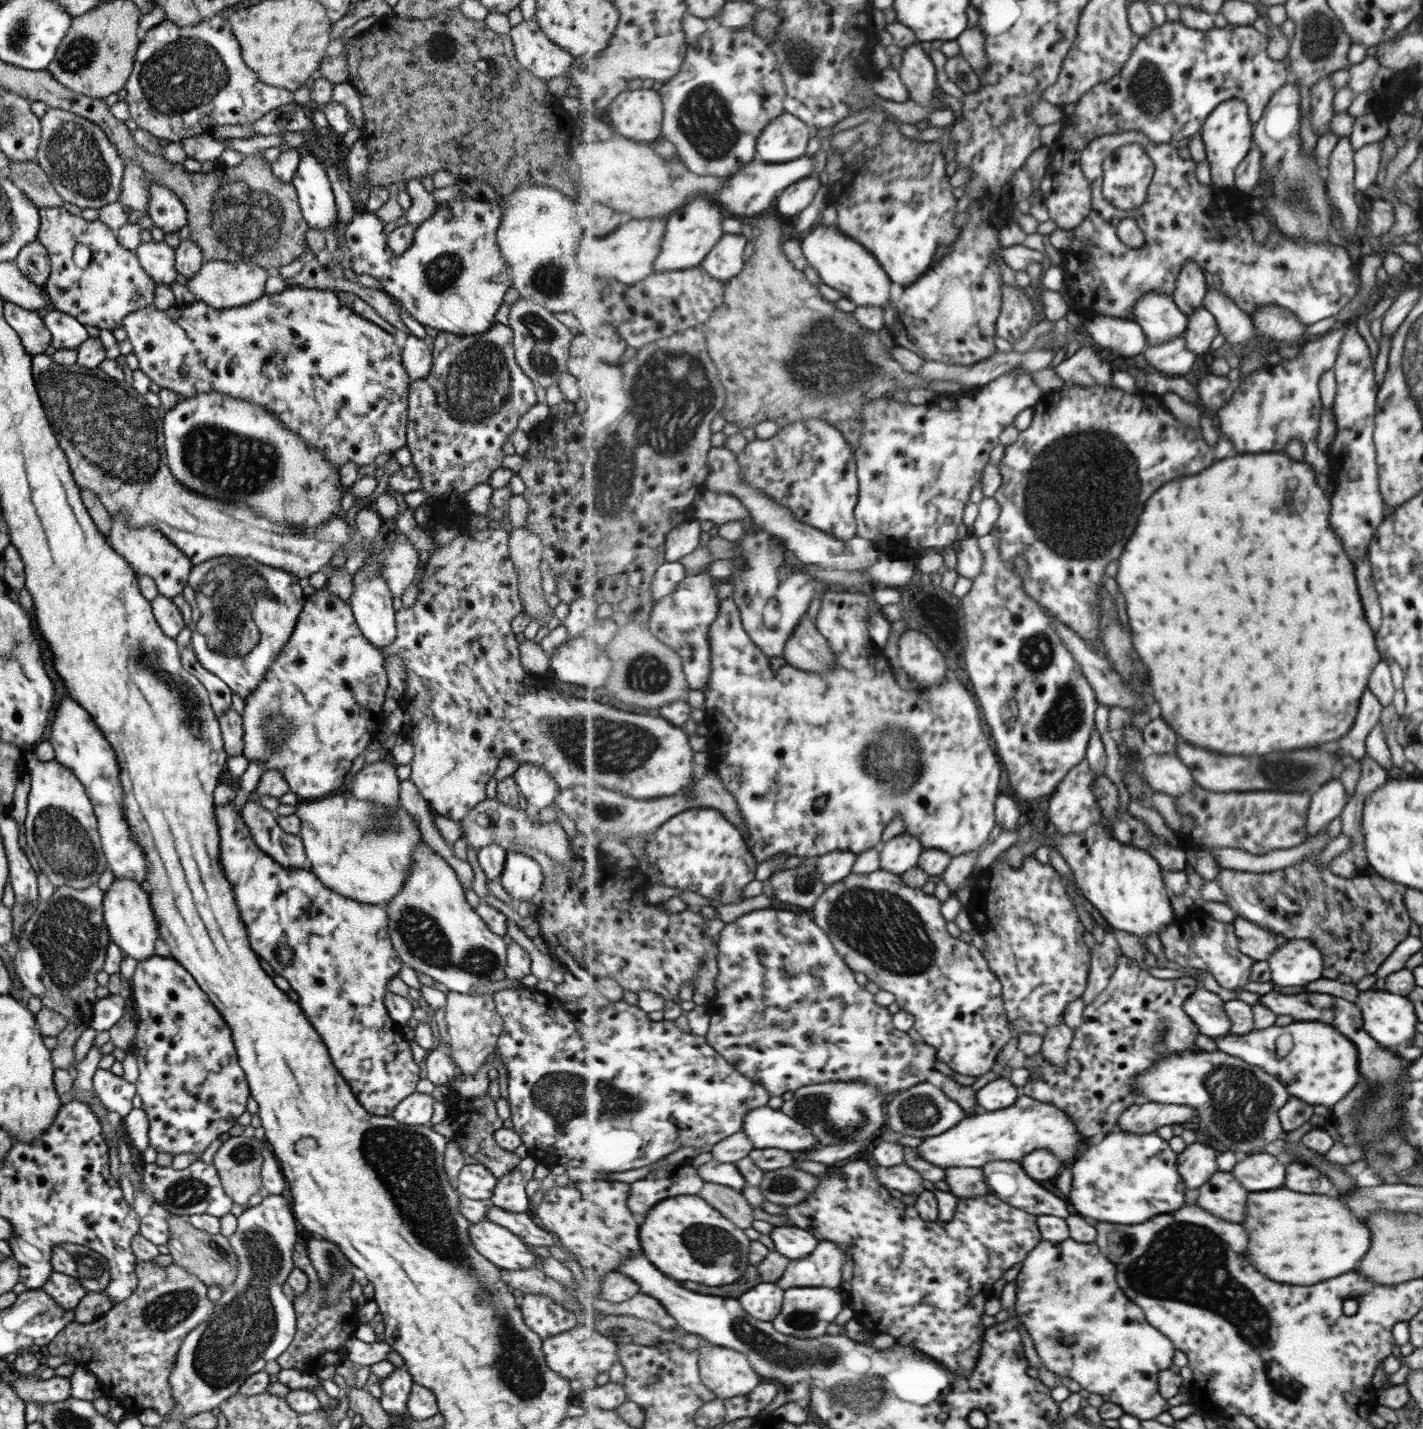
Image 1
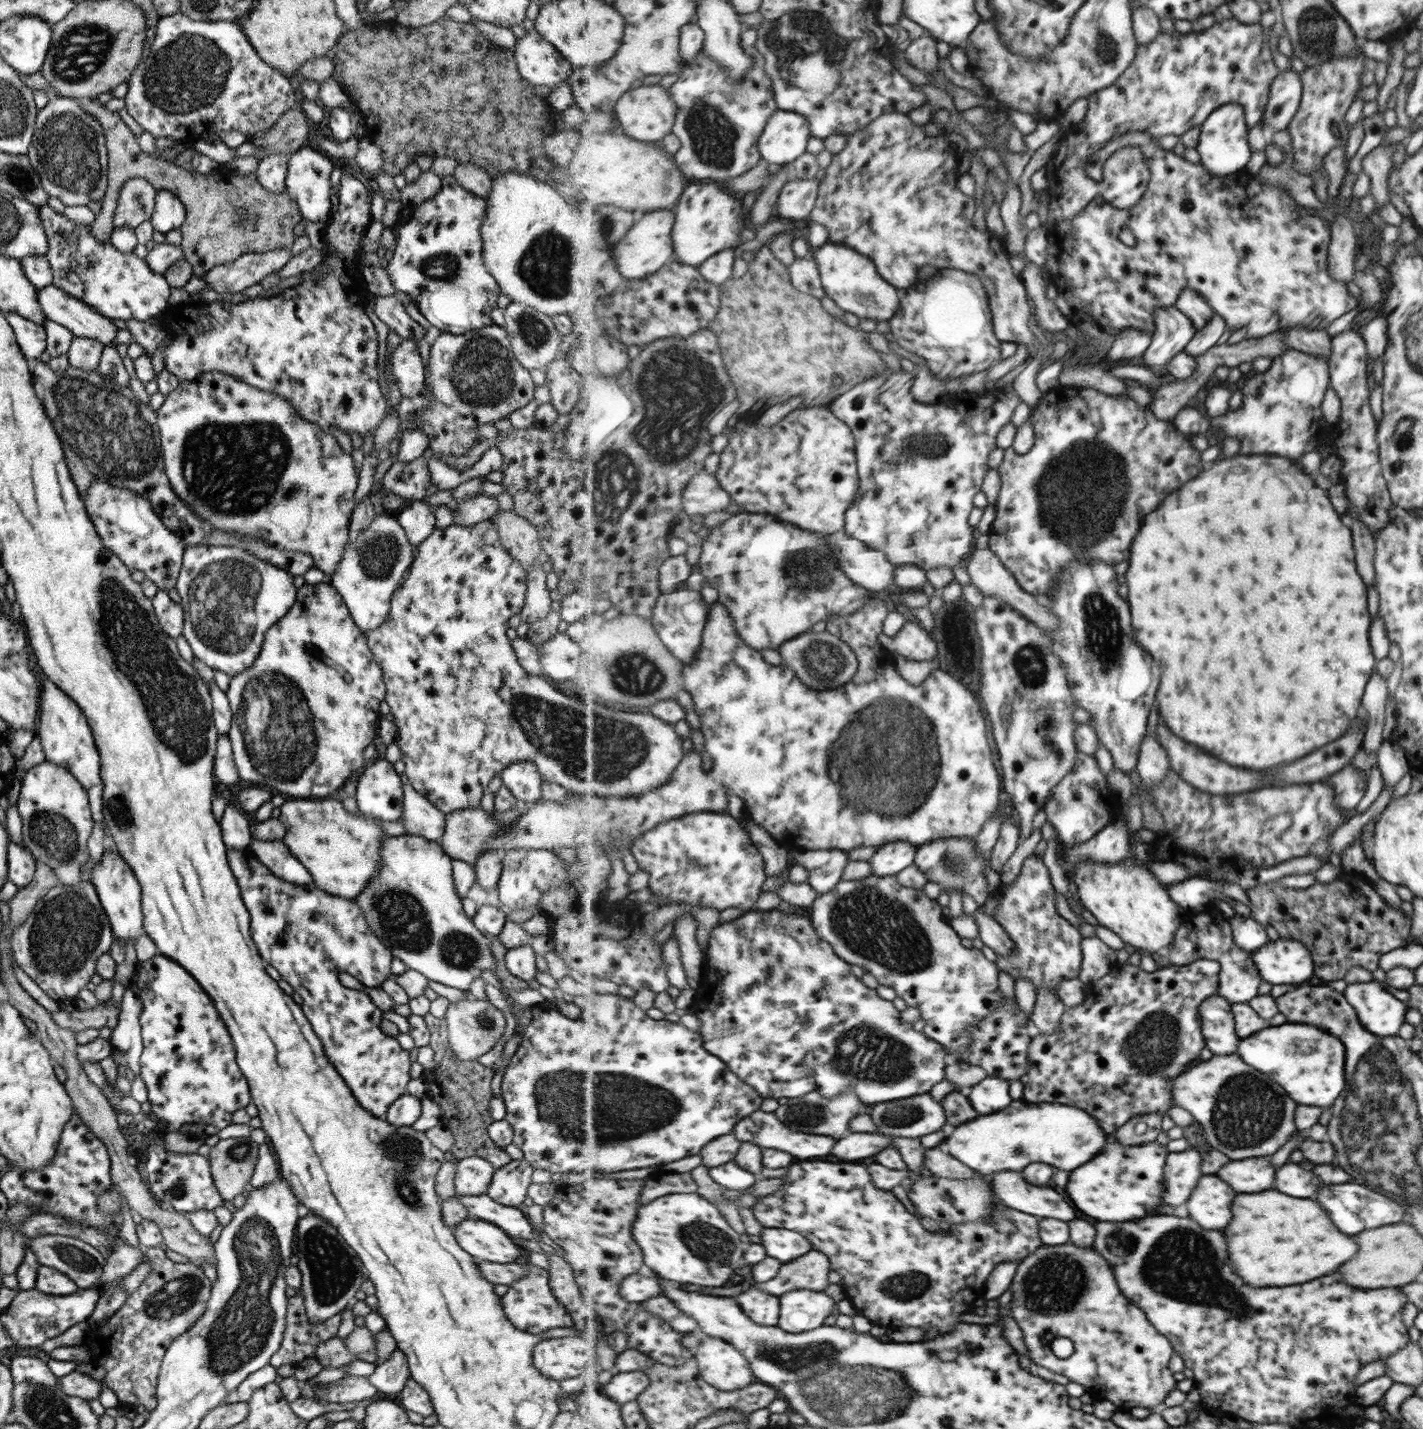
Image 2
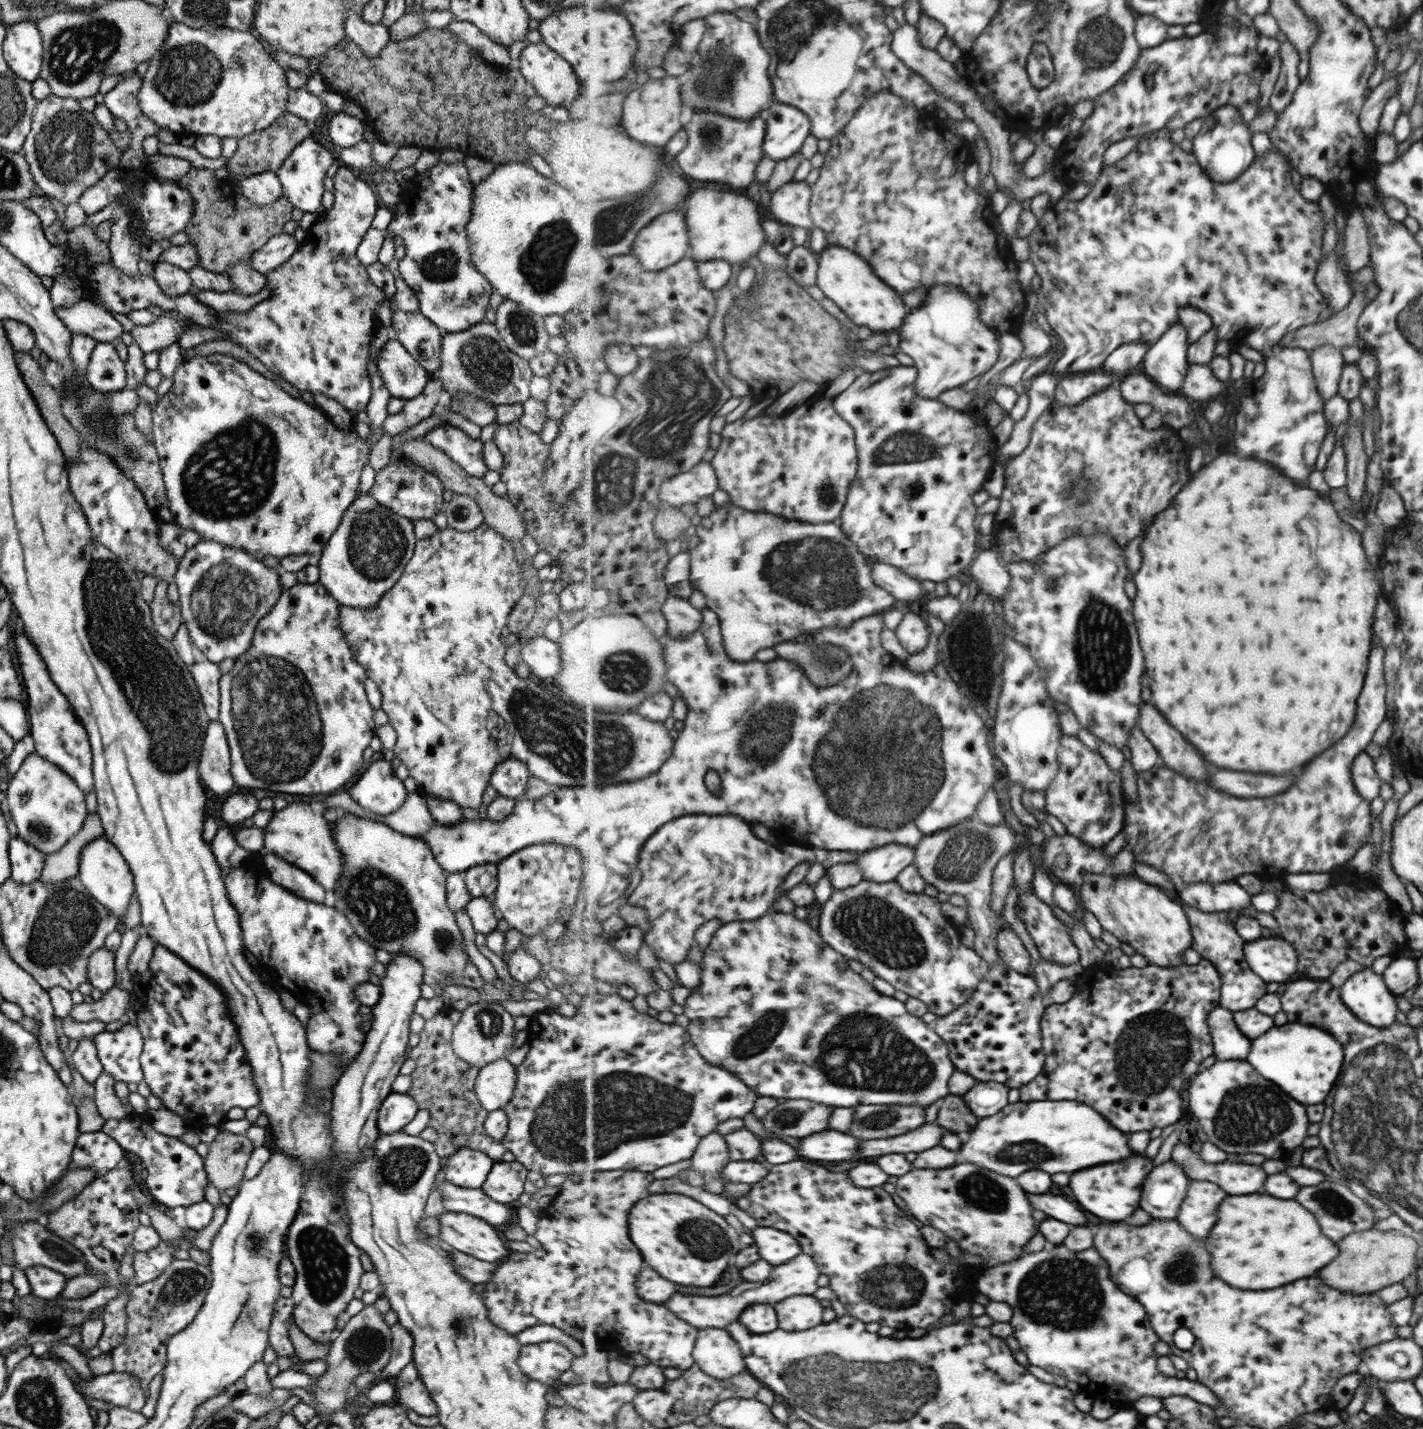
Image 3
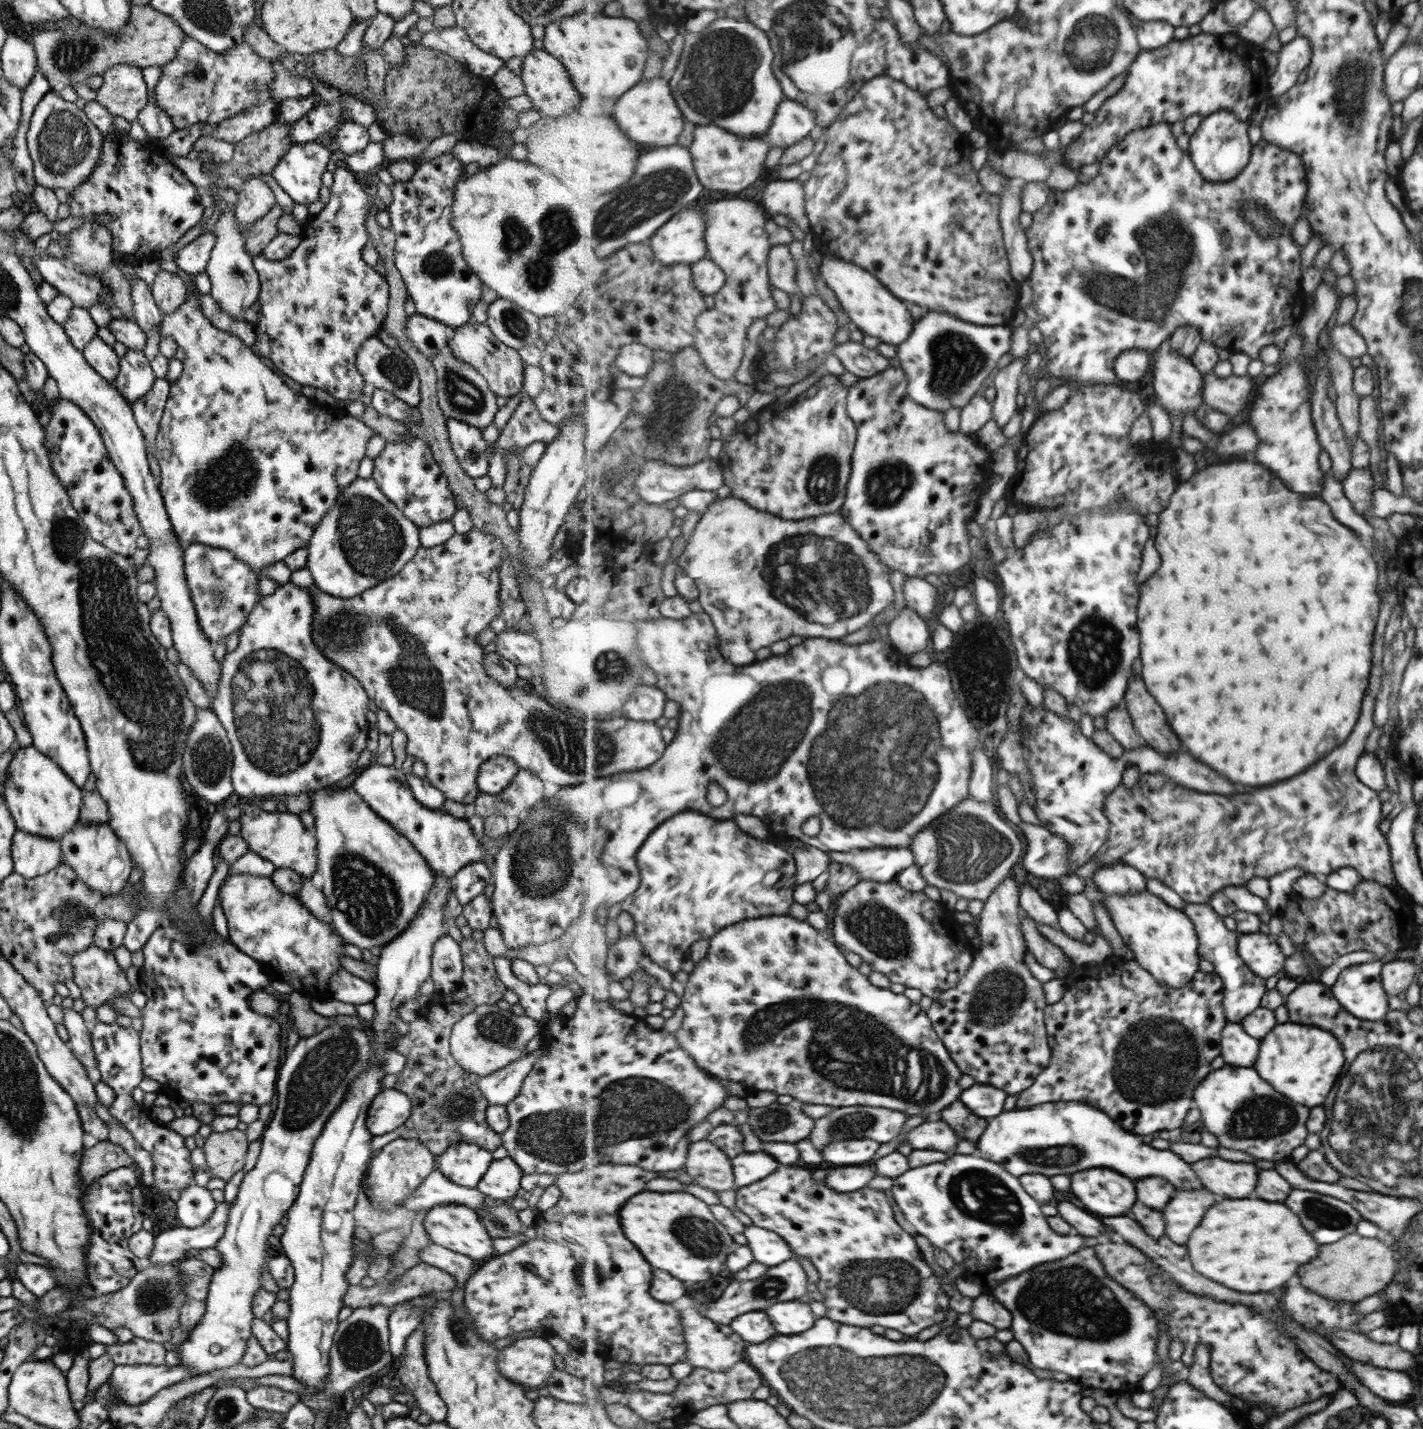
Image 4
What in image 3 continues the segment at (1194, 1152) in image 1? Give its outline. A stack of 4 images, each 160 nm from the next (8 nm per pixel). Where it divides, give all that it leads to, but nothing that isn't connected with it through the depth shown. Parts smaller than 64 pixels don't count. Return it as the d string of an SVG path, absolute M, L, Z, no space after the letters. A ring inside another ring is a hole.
M1170 1160L1159 1164L1145 1182L1145 1198L1141 1208L1149 1212L1155 1220L1174 1220L1187 1198L1191 1178L1181 1164Z

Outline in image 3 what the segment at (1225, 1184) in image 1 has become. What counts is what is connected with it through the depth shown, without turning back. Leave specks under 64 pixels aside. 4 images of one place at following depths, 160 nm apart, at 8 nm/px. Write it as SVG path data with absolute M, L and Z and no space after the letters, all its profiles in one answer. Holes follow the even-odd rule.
M1193 1182L1176 1220L1195 1238L1205 1238L1217 1224L1217 1208L1227 1198L1227 1192L1213 1182Z

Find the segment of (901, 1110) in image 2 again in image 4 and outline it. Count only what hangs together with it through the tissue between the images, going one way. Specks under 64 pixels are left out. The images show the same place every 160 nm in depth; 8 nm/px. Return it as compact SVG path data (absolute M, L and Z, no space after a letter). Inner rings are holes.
M861 1104L851 1107L834 1107L827 1116L816 1120L817 1130L813 1130L813 1134L808 1136L808 1139L812 1146L820 1152L825 1146L836 1140L847 1141L870 1138L877 1140L877 1142L891 1142L893 1138L899 1136L899 1132L903 1130L907 1120L909 1120L909 1116L899 1112L899 1110L885 1110L885 1108L873 1108Z

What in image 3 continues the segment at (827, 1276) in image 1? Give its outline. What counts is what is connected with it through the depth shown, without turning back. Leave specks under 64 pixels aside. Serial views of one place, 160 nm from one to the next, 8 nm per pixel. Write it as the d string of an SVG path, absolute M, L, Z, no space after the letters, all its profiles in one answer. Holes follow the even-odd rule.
M801 1253L792 1258L787 1264L774 1266L771 1278L766 1281L749 1282L745 1281L737 1285L729 1294L715 1296L715 1298L705 1298L705 1296L683 1296L683 1294L674 1294L673 1300L667 1301L664 1305L677 1314L678 1318L686 1320L689 1324L698 1328L698 1330L713 1327L727 1328L730 1324L740 1320L744 1311L757 1304L771 1304L776 1306L785 1301L785 1298L797 1296L798 1294L815 1294L819 1290L817 1280L821 1276L820 1265L810 1254Z

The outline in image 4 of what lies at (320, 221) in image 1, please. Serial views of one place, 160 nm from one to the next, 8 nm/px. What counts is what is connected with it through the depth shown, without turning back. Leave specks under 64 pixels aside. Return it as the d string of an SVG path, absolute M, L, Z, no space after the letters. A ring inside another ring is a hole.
M314 142L291 144L270 174L293 203L308 205L319 198L319 178L329 155L326 147Z

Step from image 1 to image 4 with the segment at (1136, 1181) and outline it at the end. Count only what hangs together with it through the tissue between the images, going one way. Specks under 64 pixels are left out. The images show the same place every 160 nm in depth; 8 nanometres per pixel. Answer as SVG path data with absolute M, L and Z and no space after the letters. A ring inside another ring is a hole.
M1105 1168L1075 1174L1073 1192L1091 1212L1103 1216L1129 1214L1137 1202L1135 1182L1115 1170Z

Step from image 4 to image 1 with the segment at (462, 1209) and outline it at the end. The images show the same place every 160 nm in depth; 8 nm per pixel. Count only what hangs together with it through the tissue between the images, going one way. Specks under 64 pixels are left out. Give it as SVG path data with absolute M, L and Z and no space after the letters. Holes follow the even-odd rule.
M485 1219L469 1226L469 1241L481 1256L499 1269L539 1267L540 1259L533 1255L530 1246L509 1230Z

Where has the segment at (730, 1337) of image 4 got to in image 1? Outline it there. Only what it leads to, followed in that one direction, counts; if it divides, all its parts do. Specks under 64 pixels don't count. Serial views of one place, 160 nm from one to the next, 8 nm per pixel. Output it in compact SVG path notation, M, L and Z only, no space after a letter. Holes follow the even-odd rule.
M721 1345L699 1347L699 1353L701 1378L721 1399L747 1396L762 1384L762 1376L753 1368L752 1362L745 1353Z

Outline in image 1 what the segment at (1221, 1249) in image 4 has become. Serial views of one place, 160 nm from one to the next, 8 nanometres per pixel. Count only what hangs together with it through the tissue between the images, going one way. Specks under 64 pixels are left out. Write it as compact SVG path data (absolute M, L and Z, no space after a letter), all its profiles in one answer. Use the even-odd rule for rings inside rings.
M1287 1188L1249 1194L1249 1218L1245 1226L1249 1226L1249 1234L1253 1234L1249 1242L1253 1266L1257 1266L1265 1278L1291 1286L1311 1286L1319 1280L1351 1272L1369 1248L1369 1230L1363 1222L1355 1220L1337 1198L1297 1194Z

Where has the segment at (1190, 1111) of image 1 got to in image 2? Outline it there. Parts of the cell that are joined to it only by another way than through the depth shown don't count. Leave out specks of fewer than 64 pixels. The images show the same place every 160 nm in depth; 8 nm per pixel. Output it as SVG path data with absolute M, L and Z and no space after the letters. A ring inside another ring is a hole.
M1142 1114L1132 1118L1125 1126L1122 1126L1113 1138L1127 1146L1141 1146L1147 1142L1155 1142L1163 1128L1163 1116L1161 1114Z

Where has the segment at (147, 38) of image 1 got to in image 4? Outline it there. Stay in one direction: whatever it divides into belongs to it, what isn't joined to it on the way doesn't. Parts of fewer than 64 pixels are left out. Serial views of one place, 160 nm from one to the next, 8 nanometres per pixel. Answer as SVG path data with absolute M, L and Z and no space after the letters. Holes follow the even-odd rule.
M184 35L176 55L161 68L153 98L155 104L169 116L175 129L189 125L217 125L234 114L274 100L274 74L270 61L257 56L244 42L239 42L225 54L217 54Z

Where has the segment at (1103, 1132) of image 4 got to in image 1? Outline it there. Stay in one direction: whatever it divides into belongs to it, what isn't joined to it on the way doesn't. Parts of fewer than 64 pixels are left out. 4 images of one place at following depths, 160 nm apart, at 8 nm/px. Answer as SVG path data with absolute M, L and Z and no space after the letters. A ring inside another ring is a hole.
M1022 1094L1015 1105L994 1111L984 1111L980 1115L965 1117L951 1130L947 1130L943 1134L936 1137L927 1137L923 1143L916 1148L923 1160L931 1162L940 1168L951 1168L951 1166L959 1167L976 1167L983 1168L993 1161L1014 1161L1023 1162L1028 1154L1034 1150L1048 1148L1051 1152L1055 1152L1059 1159L1066 1164L1077 1160L1079 1148L1083 1146L1086 1136L1078 1129L1076 1122L1066 1113L1065 1110L1058 1106L1041 1102L1031 1095Z

